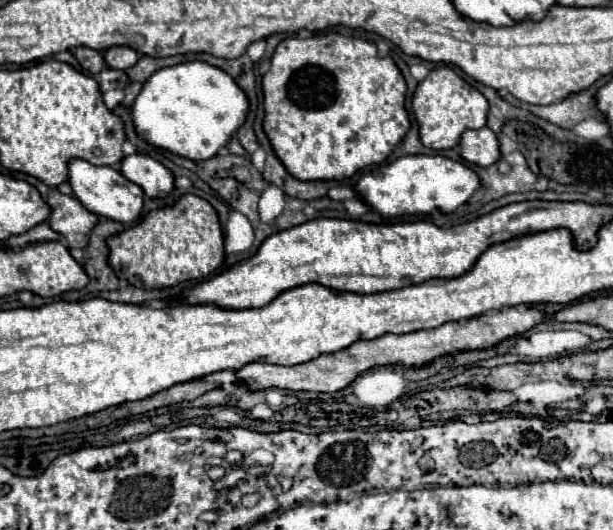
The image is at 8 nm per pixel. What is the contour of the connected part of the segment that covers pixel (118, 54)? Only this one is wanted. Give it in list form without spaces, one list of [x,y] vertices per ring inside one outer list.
[[[112,46],[104,54],[106,64],[116,70],[126,70],[126,68],[134,66],[138,62],[138,58],[140,58],[140,54],[136,50],[132,50],[130,46]]]

